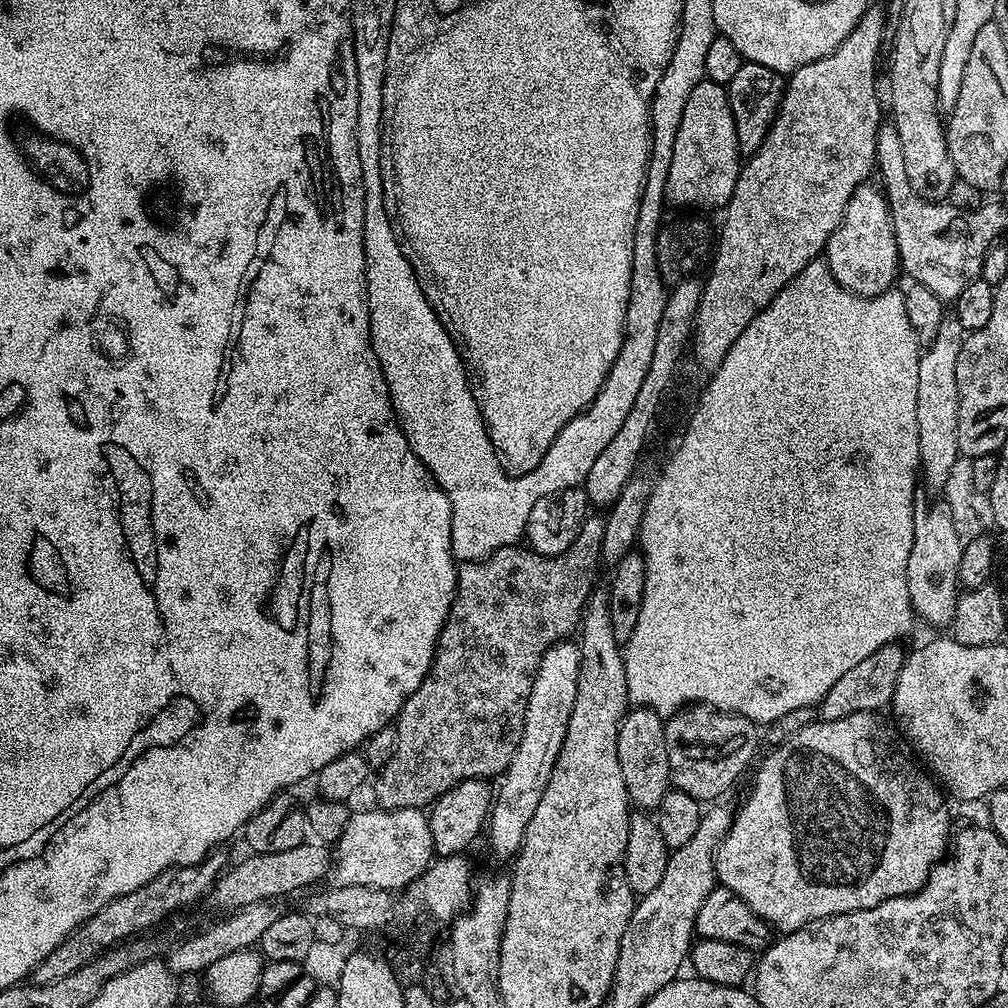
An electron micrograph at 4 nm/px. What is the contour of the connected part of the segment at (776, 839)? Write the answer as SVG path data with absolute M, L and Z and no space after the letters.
M859 712L837 720L817 719L804 728L799 728L791 736L783 737L779 741L781 744L764 761L761 759L755 765L756 777L752 780L752 789L749 790L744 805L735 809L729 832L717 846L716 878L723 887L729 888L742 902L746 902L749 910L777 933L797 932L799 928L807 928L816 920L857 912L863 908L873 908L890 898L914 894L928 881L932 867L939 864L949 851L950 833L953 828L952 820L948 817L948 804L944 801L945 793L919 763L916 765L900 749L901 741L892 737L891 730L879 720L880 718L874 712Z

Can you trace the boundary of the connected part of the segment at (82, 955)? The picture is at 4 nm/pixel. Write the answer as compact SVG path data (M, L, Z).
M213 850L199 864L168 868L162 874L158 874L158 878L146 882L146 886L138 886L138 890L130 890L130 894L122 894L122 898L114 898L114 902L106 902L106 906L102 906L102 910L98 910L94 918L90 918L72 931L57 946L54 954L50 954L33 970L31 983L37 985L58 982L61 978L82 970L82 966L94 962L94 958L98 958L116 944L123 944L126 940L155 929L152 927L159 920L174 915L179 908L194 904L198 900L203 901L221 873L225 871L229 863L227 860L228 856L224 850Z

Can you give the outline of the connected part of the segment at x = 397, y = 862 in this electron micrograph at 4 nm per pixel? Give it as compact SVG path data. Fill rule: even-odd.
M371 807L365 812L353 811L348 817L346 830L342 830L339 840L335 841L330 867L331 883L337 888L407 889L434 859L428 817L419 808Z

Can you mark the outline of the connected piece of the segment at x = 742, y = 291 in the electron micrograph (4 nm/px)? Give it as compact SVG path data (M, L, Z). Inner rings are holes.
M870 6L862 14L862 18L858 22L858 26L854 26L854 30L846 39L838 46L838 50L834 50L830 54L826 54L826 58L818 58L818 62L810 62L806 66L796 69L787 77L784 85L784 97L780 103L780 115L773 122L772 128L766 134L766 138L762 142L762 146L754 153L753 156L747 157L743 161L740 177L734 186L734 194L730 198L727 208L723 209L724 225L718 228L718 243L714 248L714 255L711 257L712 269L708 272L708 280L703 281L704 293L702 294L702 302L700 309L696 315L696 327L692 329L692 339L690 341L690 360L697 364L704 371L704 374L715 372L718 365L722 362L722 358L726 358L726 354L730 350L730 346L734 346L738 334L742 334L742 330L746 330L746 326L750 326L750 322L754 322L754 318L766 307L773 298L786 287L790 281L796 277L804 267L817 259L827 249L828 239L835 228L840 225L842 218L846 214L846 206L850 202L850 198L859 188L865 187L868 175L877 171L876 166L876 143L878 142L878 130L882 123L880 117L880 96L876 93L876 63L880 60L880 47L884 44L884 27L888 24L888 16L882 9L876 6Z

